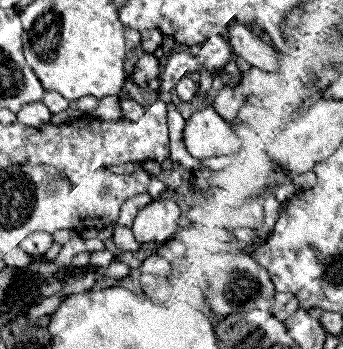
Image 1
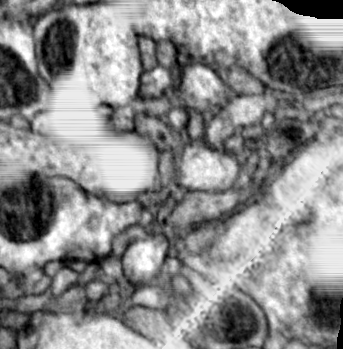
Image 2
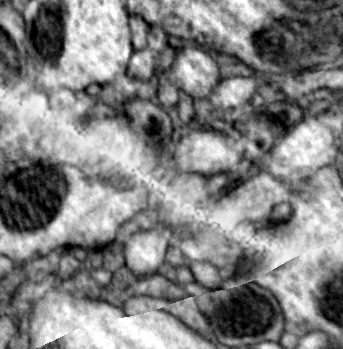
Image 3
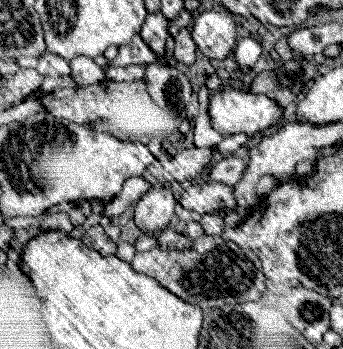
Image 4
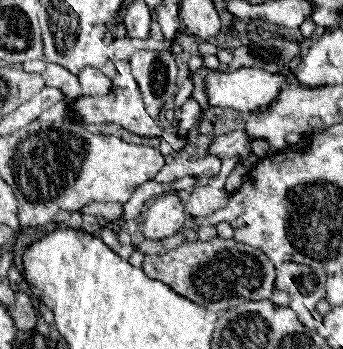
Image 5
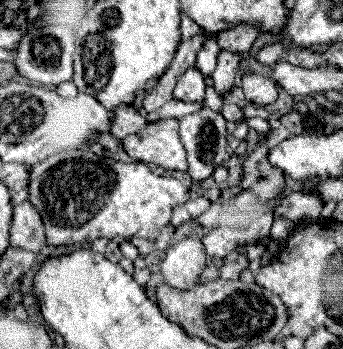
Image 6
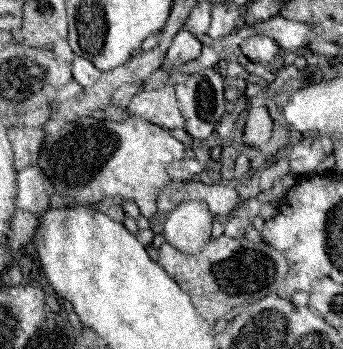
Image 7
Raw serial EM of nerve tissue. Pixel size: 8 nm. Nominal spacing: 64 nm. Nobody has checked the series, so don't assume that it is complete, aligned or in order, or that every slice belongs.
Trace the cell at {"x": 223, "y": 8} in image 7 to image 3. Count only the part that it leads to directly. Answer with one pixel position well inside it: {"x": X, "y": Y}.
{"x": 168, "y": 95}

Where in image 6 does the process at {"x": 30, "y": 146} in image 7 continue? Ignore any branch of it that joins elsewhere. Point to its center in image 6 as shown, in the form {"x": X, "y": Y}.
{"x": 15, "y": 176}

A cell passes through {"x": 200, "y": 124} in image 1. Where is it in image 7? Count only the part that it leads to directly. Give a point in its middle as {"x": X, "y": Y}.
{"x": 338, "y": 108}

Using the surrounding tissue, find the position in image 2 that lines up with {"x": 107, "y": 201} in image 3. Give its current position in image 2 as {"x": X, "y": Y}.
{"x": 103, "y": 212}

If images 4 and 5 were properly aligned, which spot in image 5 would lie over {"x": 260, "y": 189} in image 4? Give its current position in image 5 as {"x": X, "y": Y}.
{"x": 250, "y": 164}

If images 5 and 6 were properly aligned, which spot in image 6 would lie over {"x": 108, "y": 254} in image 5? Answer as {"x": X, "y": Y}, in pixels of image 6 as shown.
{"x": 127, "y": 286}

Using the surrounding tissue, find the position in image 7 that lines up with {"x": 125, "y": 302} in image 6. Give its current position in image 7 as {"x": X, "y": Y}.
{"x": 131, "y": 263}

